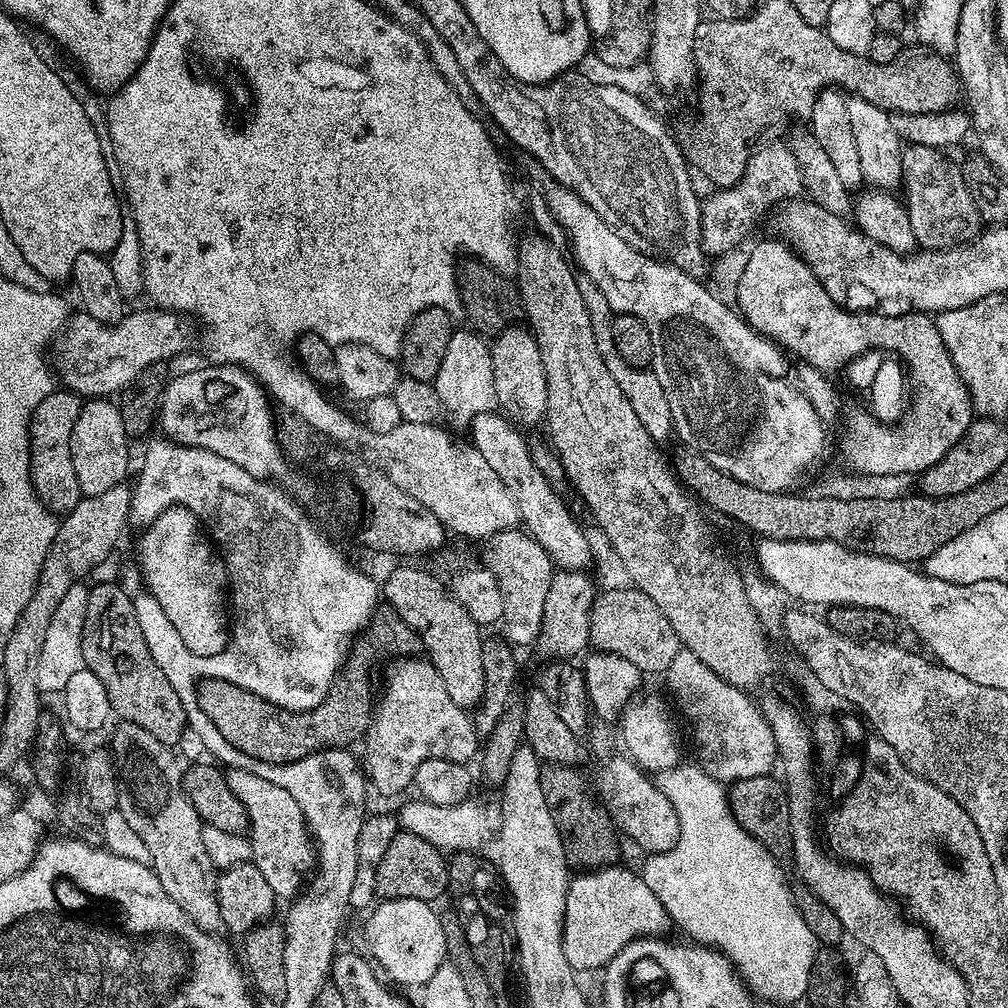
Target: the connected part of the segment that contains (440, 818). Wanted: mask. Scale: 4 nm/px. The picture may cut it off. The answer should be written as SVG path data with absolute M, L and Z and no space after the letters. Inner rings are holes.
M423 798L408 800L398 811L398 824L403 831L426 838L430 846L445 854L457 852L476 852L488 839L495 837L500 830L501 805L492 800L469 798L454 806L438 806Z

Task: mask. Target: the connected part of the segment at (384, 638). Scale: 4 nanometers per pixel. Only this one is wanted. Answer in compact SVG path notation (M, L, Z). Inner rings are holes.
M398 613L395 616L380 616L380 620L373 617L353 643L348 659L318 706L299 712L292 716L292 720L256 720L256 712L240 712L240 704L248 708L248 696L244 696L244 700L236 700L236 716L232 716L232 720L236 720L236 724L244 724L244 728L217 728L220 739L231 748L237 748L249 761L261 760L259 763L264 766L293 764L295 760L315 752L322 753L325 748L359 745L368 735L378 703L378 688L372 685L376 663L389 658L416 658L421 652L420 635Z

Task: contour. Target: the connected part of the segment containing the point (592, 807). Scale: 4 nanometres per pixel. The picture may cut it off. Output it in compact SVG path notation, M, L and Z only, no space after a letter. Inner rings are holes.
M548 764L542 771L542 795L546 797L546 806L550 806L554 814L554 822L558 826L558 834L562 838L562 846L569 865L576 870L610 868L619 861L616 859L620 856L621 837L618 835L617 825L608 815L608 809L601 805L590 787L589 778L587 780L580 770L571 764Z

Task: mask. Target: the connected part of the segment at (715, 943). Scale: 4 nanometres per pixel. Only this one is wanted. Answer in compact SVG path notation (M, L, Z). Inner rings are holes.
M681 762L675 768L659 773L655 782L670 798L678 810L680 841L674 850L657 852L647 857L642 875L646 886L658 894L658 902L668 911L668 917L685 932L685 937L724 953L745 984L761 1001L773 1000L776 1004L803 1001L808 995L810 970L818 945L810 926L802 922L802 914L792 897L792 888L784 885L781 861L758 842L734 818L728 805L729 789L719 780L710 778L699 763Z

